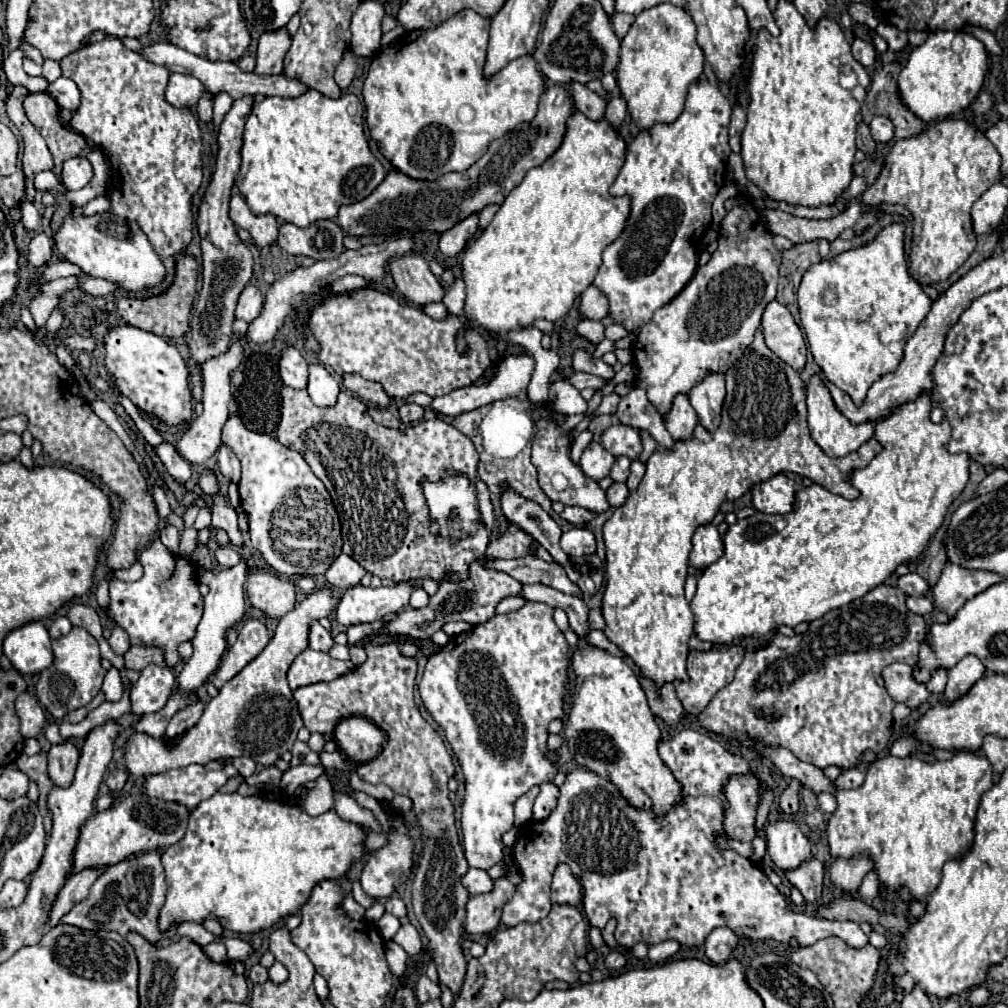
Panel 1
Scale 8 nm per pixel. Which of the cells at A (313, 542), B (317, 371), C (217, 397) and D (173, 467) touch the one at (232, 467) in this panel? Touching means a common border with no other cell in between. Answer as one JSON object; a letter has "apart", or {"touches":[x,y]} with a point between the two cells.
{"A":{"touches":[237,459]},"B":"apart","C":{"touches":[216,451]},"D":"apart"}

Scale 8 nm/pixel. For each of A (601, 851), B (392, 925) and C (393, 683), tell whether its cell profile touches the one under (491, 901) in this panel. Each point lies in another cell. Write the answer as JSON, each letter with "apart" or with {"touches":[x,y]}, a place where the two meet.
{"A":{"touches":[505,903]},"B":"apart","C":{"touches":[464,915]}}

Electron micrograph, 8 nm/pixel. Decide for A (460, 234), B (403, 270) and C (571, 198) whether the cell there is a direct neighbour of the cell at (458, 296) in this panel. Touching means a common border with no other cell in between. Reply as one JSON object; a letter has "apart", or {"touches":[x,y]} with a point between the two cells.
{"A":"apart","B":{"touches":[443,292]},"C":{"touches":[465,293]}}

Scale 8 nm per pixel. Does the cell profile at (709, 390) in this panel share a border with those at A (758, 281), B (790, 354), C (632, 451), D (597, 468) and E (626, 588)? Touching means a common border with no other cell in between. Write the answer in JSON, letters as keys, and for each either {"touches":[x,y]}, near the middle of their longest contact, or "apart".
{"A":{"touches":[704,379]},"B":"apart","C":"apart","D":"apart","E":{"touches":[721,410]}}

